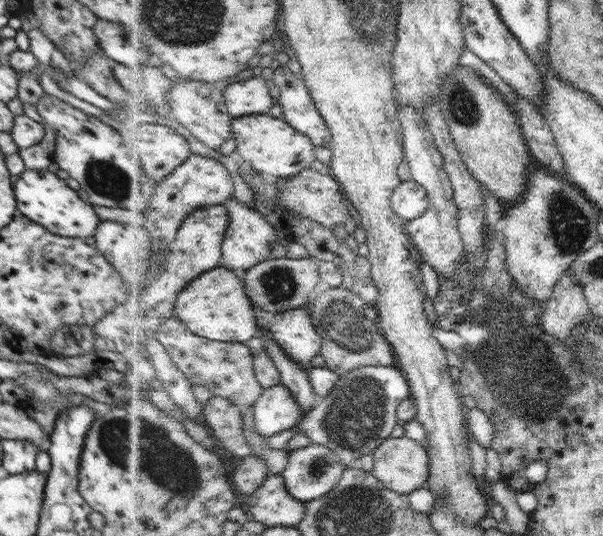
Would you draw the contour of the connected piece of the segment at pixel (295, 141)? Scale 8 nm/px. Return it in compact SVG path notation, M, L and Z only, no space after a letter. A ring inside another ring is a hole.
M251 114L235 117L234 135L238 151L246 165L270 178L293 177L313 167L318 159L318 146L306 133L287 123L283 118L267 114Z

